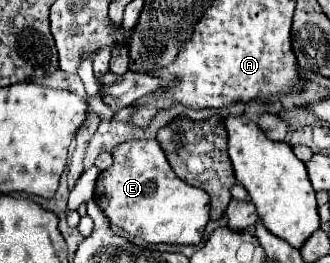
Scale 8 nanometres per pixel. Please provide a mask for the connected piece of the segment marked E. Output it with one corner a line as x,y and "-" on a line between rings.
130,140
120,144
114,150
114,164
98,176
94,200
110,218
110,224
150,244
200,244
210,220
208,194
174,174
156,140

